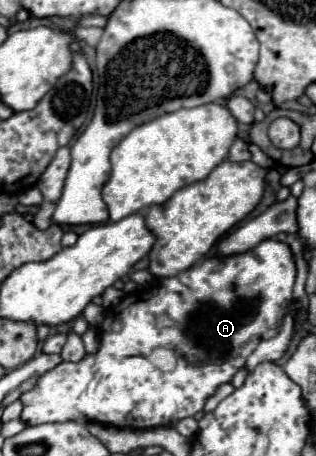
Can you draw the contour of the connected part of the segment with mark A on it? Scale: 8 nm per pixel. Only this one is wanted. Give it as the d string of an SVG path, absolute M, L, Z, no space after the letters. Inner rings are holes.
M265 239L247 253L225 259L205 259L175 277L161 279L151 291L125 297L105 311L105 319L99 327L101 347L95 355L85 355L79 363L63 361L53 373L45 373L31 391L21 395L21 419L27 425L51 421L87 423L93 419L113 427L131 429L131 425L135 425L139 429L151 429L159 425L171 427L185 417L193 417L201 411L207 397L211 397L219 385L229 383L245 365L245 359L261 337L265 337L269 329L271 335L279 331L285 311L293 301L295 275L297 265L291 247L277 239ZM157 347L167 347L177 353L177 367L173 371L163 373L151 365L149 355Z

